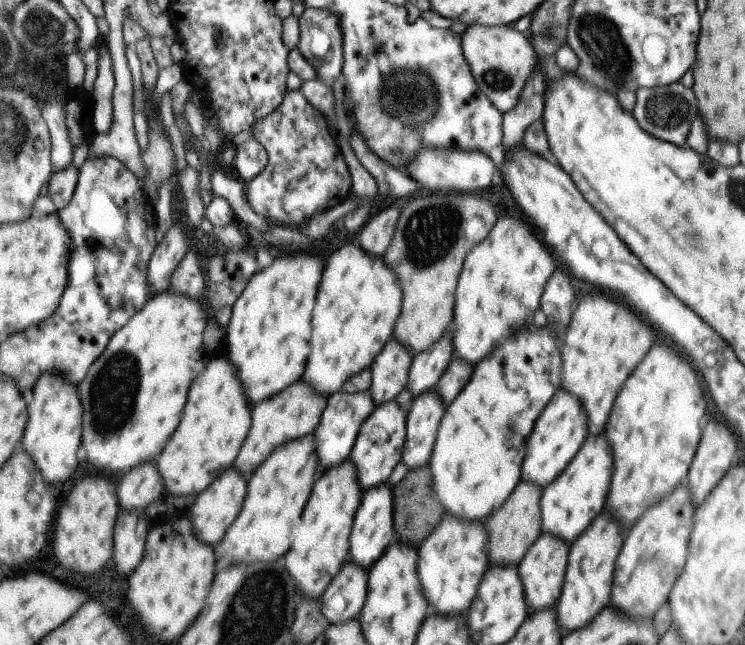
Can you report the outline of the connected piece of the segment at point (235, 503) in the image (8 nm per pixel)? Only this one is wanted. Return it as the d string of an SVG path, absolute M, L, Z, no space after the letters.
M230 468L229 472L221 475L205 492L198 495L191 507L189 517L195 520L195 532L199 532L199 540L207 540L207 544L217 544L223 540L225 532L230 530L231 524L239 518L243 510L243 500L247 500L247 475L239 474L239 468Z

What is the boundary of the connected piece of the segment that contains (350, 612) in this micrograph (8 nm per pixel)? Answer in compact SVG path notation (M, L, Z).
M352 559L327 587L321 601L323 614L331 625L360 618L369 596L369 571Z

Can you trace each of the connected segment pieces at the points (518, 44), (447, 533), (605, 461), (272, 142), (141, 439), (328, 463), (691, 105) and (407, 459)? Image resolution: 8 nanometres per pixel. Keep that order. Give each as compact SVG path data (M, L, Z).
M473 25L460 35L467 64L471 65L471 72L474 72L479 88L482 88L503 114L513 111L522 96L527 80L538 67L537 52L533 50L528 33L519 32L517 28L508 25Z
M446 514L433 534L419 546L419 576L432 612L441 616L459 616L470 610L483 577L491 567L490 540L485 521L461 520L459 516Z
M605 432L599 436L590 436L583 443L579 454L571 461L569 467L559 475L555 482L544 488L542 494L543 530L544 534L559 536L573 544L605 512L609 488L613 480L615 468L615 452L611 448L611 440Z
M301 90L288 91L286 99L269 116L262 118L253 128L254 138L262 141L269 153L270 162L265 170L246 184L246 197L253 210L279 224L287 224L291 229L301 228L307 220L319 212L331 210L343 204L352 193L352 174L346 156L338 144L331 122L318 108L303 96Z
M167 290L154 294L149 303L113 335L106 351L90 368L79 386L79 396L86 409L83 420L83 446L87 460L105 476L125 474L139 464L153 462L163 452L171 434L183 418L187 396L195 378L207 368L205 354L207 314L193 296Z
M341 390L341 392L333 394L329 400L331 400L331 404L327 404L327 410L323 413L321 424L314 431L320 474L325 470L331 470L333 466L341 466L345 460L350 460L355 443L359 438L361 427L377 406L370 390L367 390L367 392L355 392L355 394Z
M679 82L679 84L671 84L667 88L649 88L649 90L641 88L637 92L637 106L635 106L633 114L639 120L639 124L647 132L651 132L655 138L661 138L661 140L667 140L667 142L673 142L679 146L687 146L691 124L697 120L699 108L697 108L695 92L685 88Z
M431 390L412 400L407 417L408 438L402 462L408 470L427 465L434 455L439 427L447 412L447 404L439 392Z

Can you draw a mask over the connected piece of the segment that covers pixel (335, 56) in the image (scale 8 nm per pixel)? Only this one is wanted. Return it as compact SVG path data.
M305 8L300 15L301 38L299 50L303 52L305 58L317 68L319 80L327 84L335 84L335 80L341 76L345 64L345 52L343 48L343 28L341 28L341 14L333 14L331 10Z

